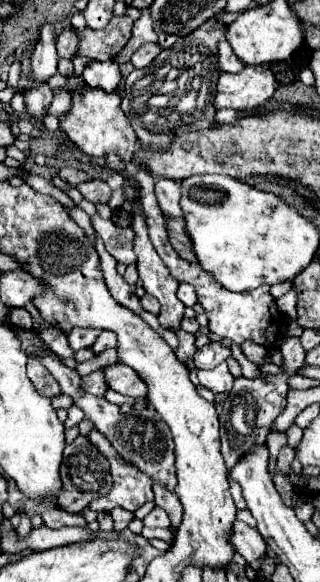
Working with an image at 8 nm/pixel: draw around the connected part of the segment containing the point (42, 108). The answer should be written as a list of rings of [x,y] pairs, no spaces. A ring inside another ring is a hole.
[[[38,86],[32,92],[24,92],[26,98],[26,110],[28,116],[34,120],[42,120],[44,112],[46,112],[46,102],[52,102],[52,90],[50,86]]]

